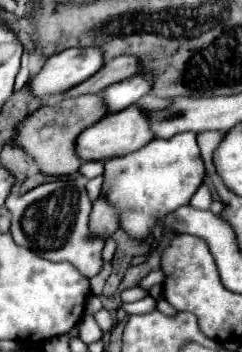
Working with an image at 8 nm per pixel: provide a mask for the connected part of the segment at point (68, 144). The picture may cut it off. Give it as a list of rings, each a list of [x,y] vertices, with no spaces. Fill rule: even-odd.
[[[86,94],[76,98],[64,98],[56,106],[42,106],[38,112],[30,114],[22,124],[18,124],[16,140],[26,150],[26,154],[38,162],[40,172],[48,176],[74,174],[82,166],[82,158],[76,154],[76,136],[80,136],[86,126],[96,124],[104,114],[108,114],[108,108],[102,96]]]

